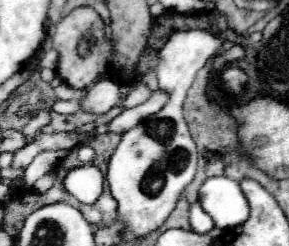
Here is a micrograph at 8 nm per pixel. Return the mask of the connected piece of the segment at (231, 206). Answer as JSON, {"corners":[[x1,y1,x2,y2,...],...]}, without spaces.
{"corners":[[210,177,210,179,206,179,200,187,200,205,214,219,214,225,224,227,224,229,242,225,248,219,248,211,250,211,248,201,246,201,246,197,240,189,240,183,230,179,230,177]]}

